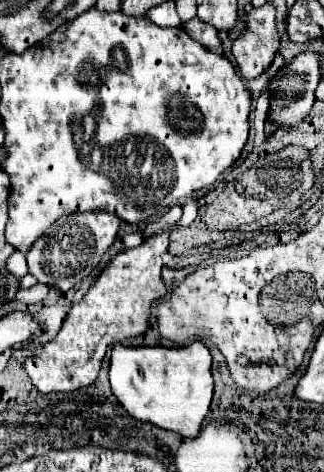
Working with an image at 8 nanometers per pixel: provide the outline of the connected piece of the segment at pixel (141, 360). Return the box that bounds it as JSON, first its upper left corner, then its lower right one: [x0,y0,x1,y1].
[111,341,213,437]

